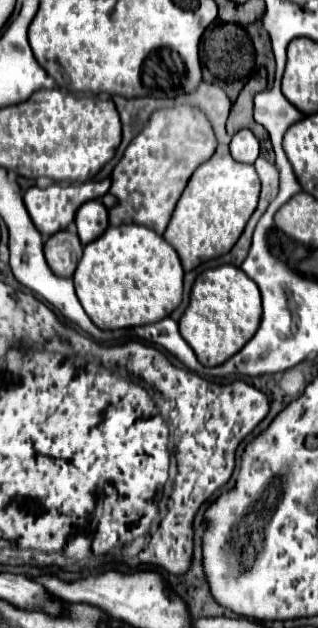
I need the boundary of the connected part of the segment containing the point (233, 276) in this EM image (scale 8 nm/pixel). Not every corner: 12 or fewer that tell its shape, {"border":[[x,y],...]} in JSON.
{"border":[[239,268],[197,276],[179,330],[203,366],[259,328],[261,294]]}

